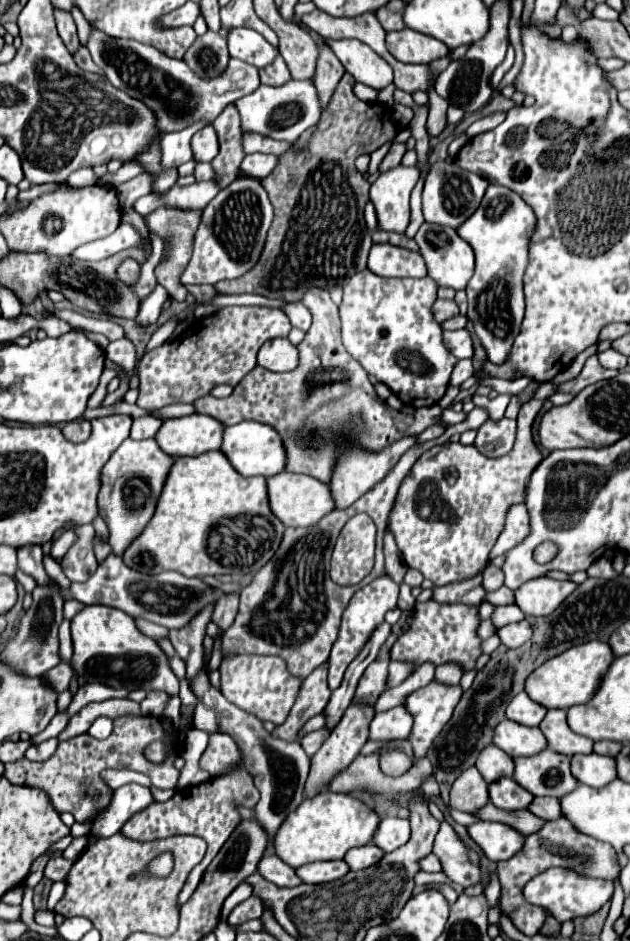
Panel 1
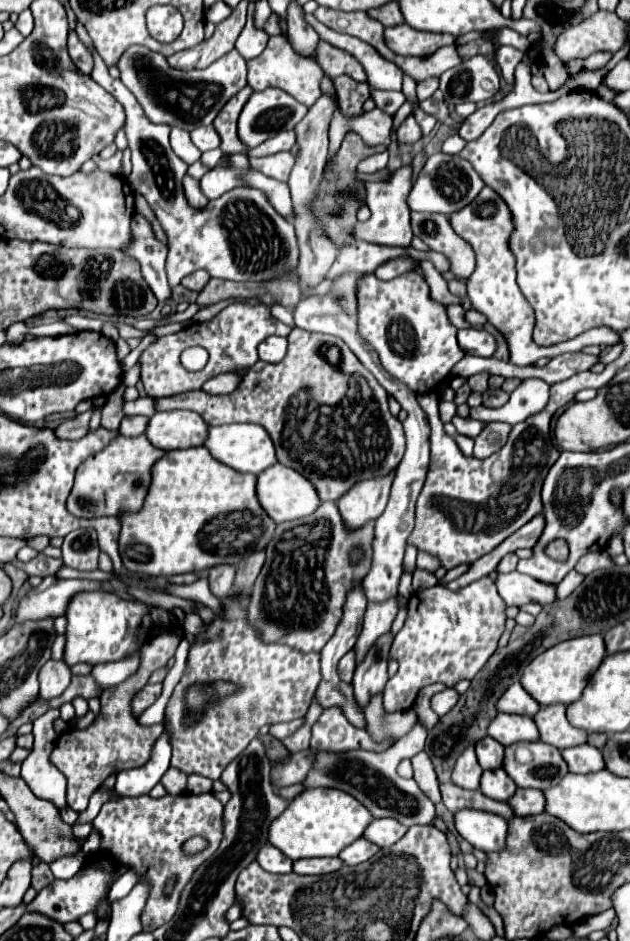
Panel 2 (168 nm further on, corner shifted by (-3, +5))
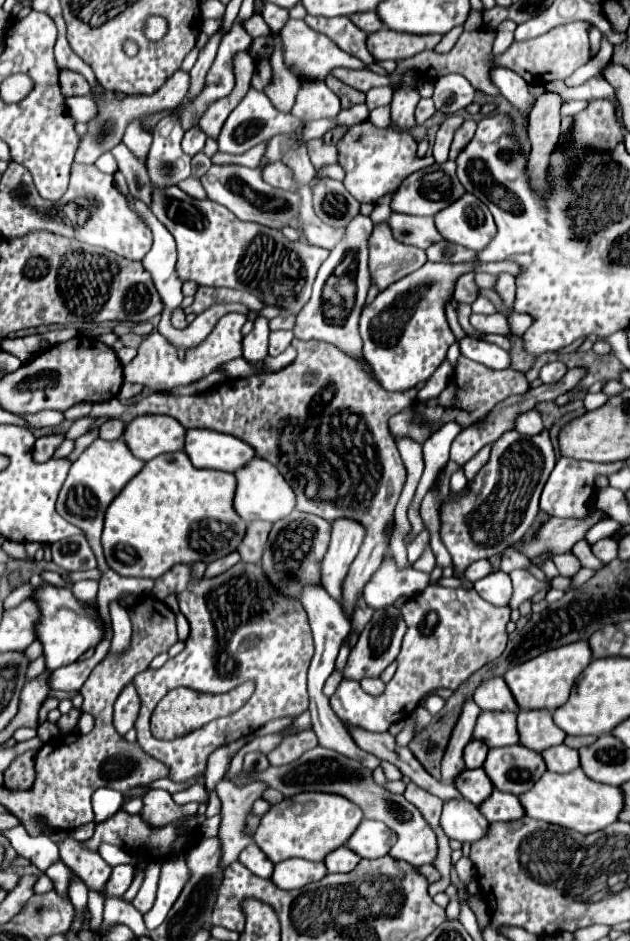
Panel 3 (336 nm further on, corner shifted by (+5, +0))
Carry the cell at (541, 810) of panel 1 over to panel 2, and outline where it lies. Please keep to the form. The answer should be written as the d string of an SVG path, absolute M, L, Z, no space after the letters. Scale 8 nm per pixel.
M519 788L515 796L509 800L515 816L535 816L545 810L545 798L539 790L523 790Z

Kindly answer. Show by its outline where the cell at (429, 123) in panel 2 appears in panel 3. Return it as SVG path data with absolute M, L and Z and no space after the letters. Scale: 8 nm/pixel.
M421 99L421 101L419 101L419 105L417 105L417 111L415 111L417 123L423 123L423 121L427 121L427 119L429 119L433 113L435 113L433 99Z

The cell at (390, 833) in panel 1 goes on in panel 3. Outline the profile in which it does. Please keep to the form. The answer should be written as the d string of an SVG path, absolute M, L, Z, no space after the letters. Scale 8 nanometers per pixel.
M363 819L355 833L347 839L347 847L365 859L379 859L389 853L397 835L379 821Z

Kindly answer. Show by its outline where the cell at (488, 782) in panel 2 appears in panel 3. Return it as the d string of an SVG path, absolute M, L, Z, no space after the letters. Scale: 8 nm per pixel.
M465 769L465 771L461 771L455 779L455 787L473 805L481 805L493 791L491 779L487 779L483 769Z

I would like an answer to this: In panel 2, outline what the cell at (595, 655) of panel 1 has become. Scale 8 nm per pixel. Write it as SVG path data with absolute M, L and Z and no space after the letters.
M591 634L583 638L573 638L567 642L561 642L559 646L553 646L551 650L539 654L523 672L521 684L523 688L541 704L571 704L581 698L589 678L595 674L599 664L605 658L605 646L601 634Z

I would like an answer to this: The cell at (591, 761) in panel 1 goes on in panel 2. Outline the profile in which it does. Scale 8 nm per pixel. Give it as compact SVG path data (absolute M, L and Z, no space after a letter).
M581 744L575 748L565 748L563 758L569 764L569 770L575 774L591 774L605 768L603 752L599 748L593 748L589 744Z

